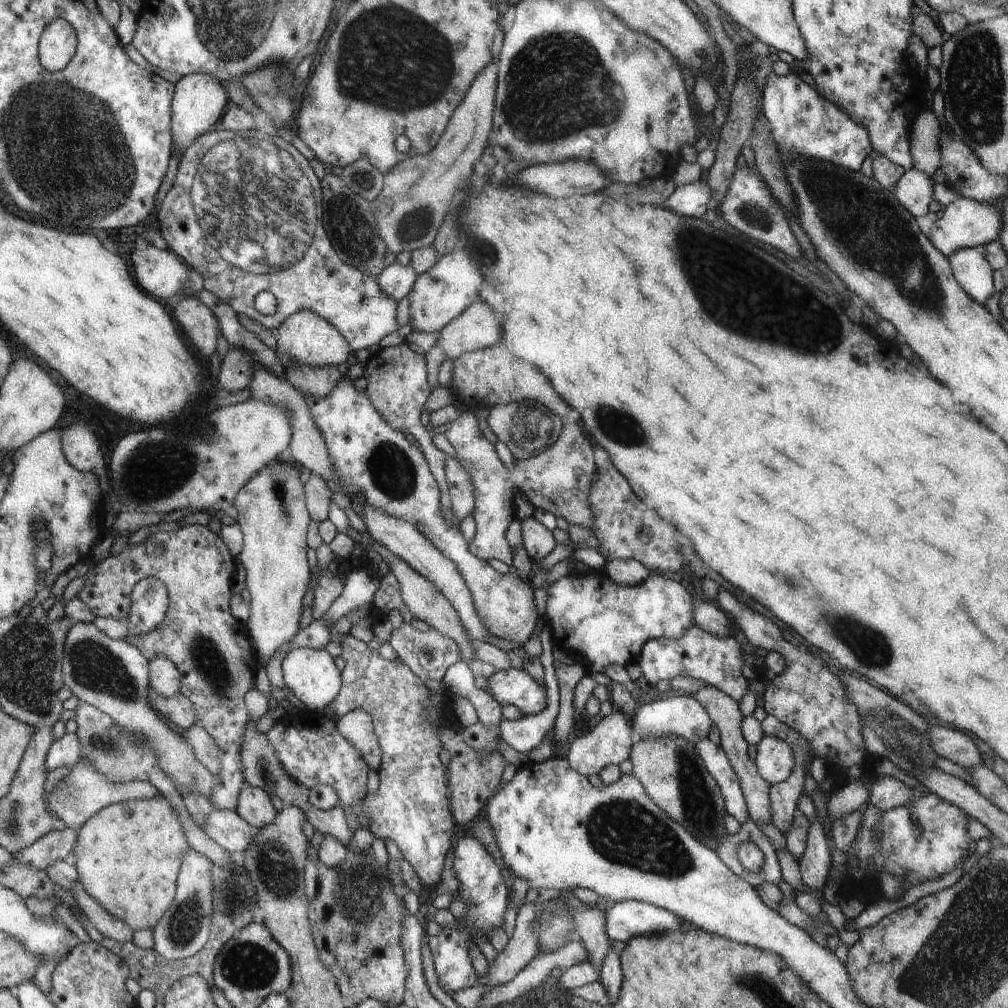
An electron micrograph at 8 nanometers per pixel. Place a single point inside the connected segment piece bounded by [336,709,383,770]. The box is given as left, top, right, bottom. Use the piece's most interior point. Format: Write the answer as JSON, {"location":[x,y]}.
{"location":[357,726]}

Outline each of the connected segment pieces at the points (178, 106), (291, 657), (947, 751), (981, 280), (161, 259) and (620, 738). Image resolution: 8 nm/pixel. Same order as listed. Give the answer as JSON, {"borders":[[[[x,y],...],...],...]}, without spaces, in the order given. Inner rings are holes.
{"borders":[[[[190,73],[181,76],[175,82],[175,96],[172,102],[174,118],[171,122],[171,131],[175,136],[176,150],[183,155],[183,152],[198,137],[210,131],[210,128],[223,117],[222,112],[225,112],[226,102],[228,102],[226,88],[222,86],[222,81],[214,75]]],[[[298,647],[292,649],[282,662],[285,686],[307,706],[308,711],[324,712],[340,692],[340,670],[326,649]]],[[[932,726],[929,741],[939,757],[948,758],[966,769],[978,768],[983,764],[983,756],[970,736],[960,730],[946,726]]],[[[977,247],[960,249],[950,256],[956,280],[977,303],[986,306],[986,300],[995,292],[994,270]]],[[[137,247],[131,259],[140,286],[160,301],[166,301],[183,288],[189,296],[204,289],[204,277],[194,268],[188,270],[172,250]]],[[[622,711],[613,712],[592,727],[584,736],[574,736],[570,745],[568,760],[570,766],[584,776],[599,774],[608,765],[620,764],[631,757],[631,748],[635,744],[634,730],[631,727],[631,718]]]]}

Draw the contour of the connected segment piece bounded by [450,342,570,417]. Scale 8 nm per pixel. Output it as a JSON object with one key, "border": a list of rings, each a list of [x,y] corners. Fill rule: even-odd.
{"border":[[[502,342],[462,353],[453,363],[454,373],[450,388],[454,390],[454,400],[462,402],[468,408],[467,411],[475,412],[475,409],[482,407],[491,409],[530,399],[548,406],[558,417],[566,416],[570,412],[570,406],[554,392],[548,378],[536,366],[522,362],[522,358],[509,351]]]}

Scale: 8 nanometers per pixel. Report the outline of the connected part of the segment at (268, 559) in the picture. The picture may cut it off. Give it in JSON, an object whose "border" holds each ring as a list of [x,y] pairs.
{"border":[[[292,460],[272,462],[252,476],[234,499],[239,509],[236,519],[243,532],[243,547],[238,558],[246,568],[246,586],[252,598],[245,628],[251,635],[253,649],[260,655],[261,666],[266,666],[276,649],[296,638],[302,596],[310,580],[306,560],[310,516],[304,484]]]}

